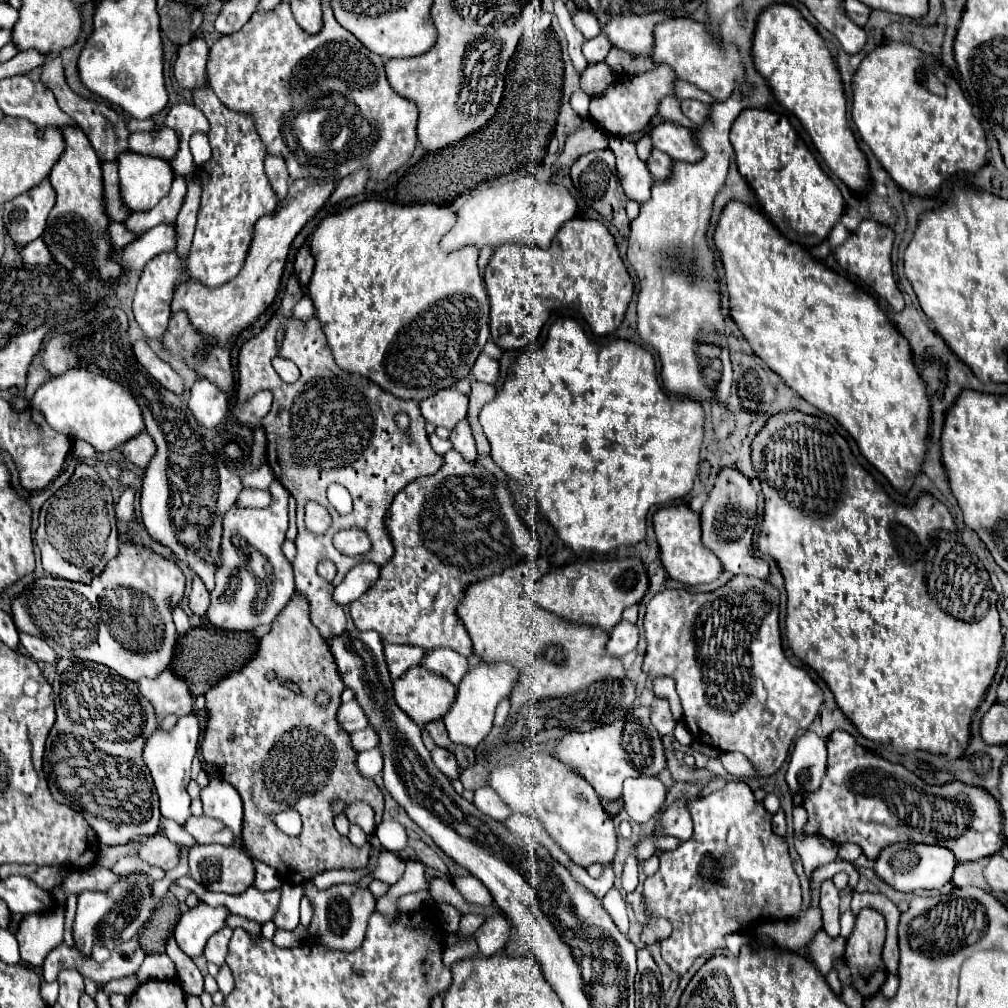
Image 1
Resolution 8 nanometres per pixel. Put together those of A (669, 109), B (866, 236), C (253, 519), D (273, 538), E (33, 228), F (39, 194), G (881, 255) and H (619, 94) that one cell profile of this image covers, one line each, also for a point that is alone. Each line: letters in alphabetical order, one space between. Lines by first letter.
A
B G
C D
E F
H

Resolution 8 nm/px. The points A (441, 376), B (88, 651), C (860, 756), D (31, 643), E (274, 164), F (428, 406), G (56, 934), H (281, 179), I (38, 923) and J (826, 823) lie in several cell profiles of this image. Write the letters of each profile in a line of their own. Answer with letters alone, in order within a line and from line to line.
A
B
C J
D
E H
F
G I

